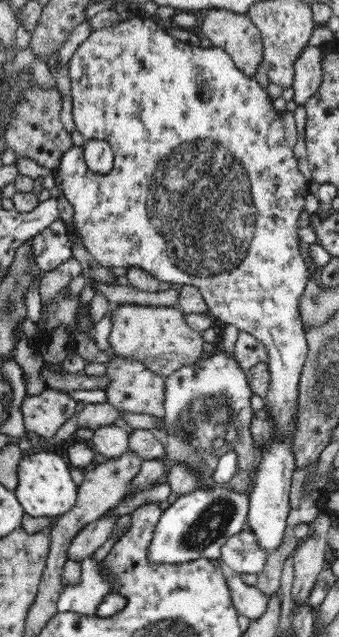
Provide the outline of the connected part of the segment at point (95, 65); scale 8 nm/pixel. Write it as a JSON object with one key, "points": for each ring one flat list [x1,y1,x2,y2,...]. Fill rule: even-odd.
{"points":[[130,19,120,22,113,27,93,30,89,37,84,39,73,52,72,59,68,59,68,75,71,82,72,115,75,129,85,138,102,139,108,142,112,151,112,167,106,173,96,173,89,169,84,161,82,148,72,146,60,158,56,169,50,170,54,185,58,187,64,198,72,204,74,210,74,223,78,236,86,249,98,260,100,265,108,267,140,267,151,273,156,279,165,282,166,286,193,285,200,290,208,306,208,314,215,320,216,325,235,325,240,332,253,335,269,353,269,372,271,380,265,403,270,407,277,429,282,436,274,441,274,445,264,453,257,468,253,487,250,489,250,507,247,516,247,529,256,534,258,543,268,552,275,552,286,529,286,516,290,509,290,485,295,472,295,458,291,449,293,436,297,424,298,385,300,375,306,361,308,346,305,338,304,326,298,314,298,299,304,293,306,281,310,276,308,265,304,263,298,244,300,235,298,219,304,210,306,196,309,194,308,182,298,170,293,147,288,145,285,138,285,129,281,112,274,108,273,99,254,76,250,77,235,66,234,60,222,48,201,48,190,42,175,39,156,22,148,19]]}

